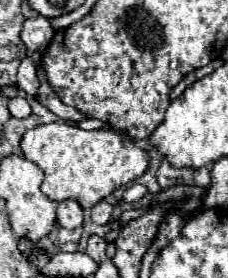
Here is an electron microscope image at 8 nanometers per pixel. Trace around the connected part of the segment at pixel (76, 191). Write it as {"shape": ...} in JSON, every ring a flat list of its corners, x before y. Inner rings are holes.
{"shape":[[51,122,51,124,43,124,27,130,21,138,21,150,29,162,37,164,43,170,45,180,41,184,41,192,47,198,55,202,77,200,83,208,91,208,97,202,105,200,119,186,139,178,149,166,149,154,139,146,135,146,135,142,127,138,123,132,117,134,111,130,81,130,69,122]]}

